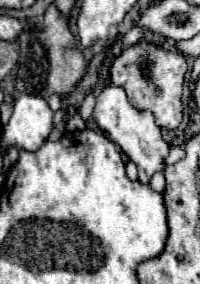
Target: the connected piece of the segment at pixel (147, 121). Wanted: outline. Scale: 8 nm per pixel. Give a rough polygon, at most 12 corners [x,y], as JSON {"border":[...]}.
{"border":[[122,87],[96,97],[94,125],[150,183],[172,145]]}

